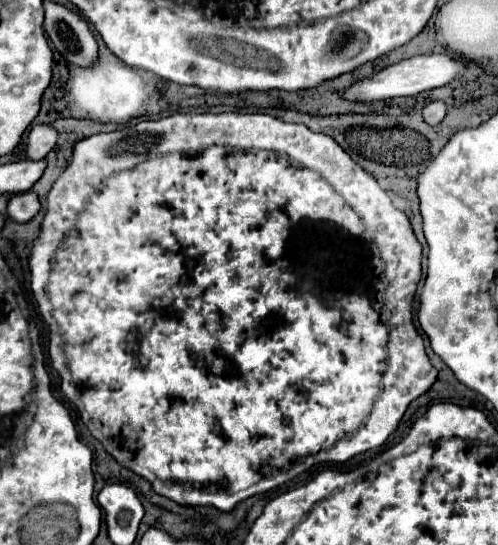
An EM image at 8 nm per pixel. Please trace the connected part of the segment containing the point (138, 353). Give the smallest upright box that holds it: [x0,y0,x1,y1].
[29,112,437,512]

